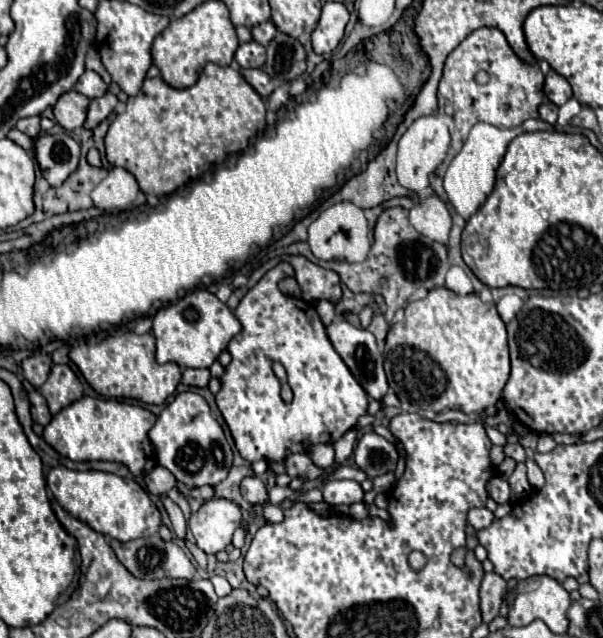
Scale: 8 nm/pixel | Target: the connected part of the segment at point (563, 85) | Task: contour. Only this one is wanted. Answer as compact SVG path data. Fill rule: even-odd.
M550 69L550 73L546 75L546 81L544 81L544 93L554 105L560 107L562 103L566 103L572 97L572 87L562 75L558 75L556 71Z

